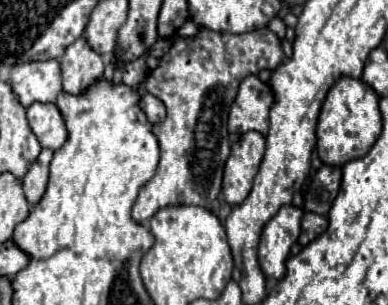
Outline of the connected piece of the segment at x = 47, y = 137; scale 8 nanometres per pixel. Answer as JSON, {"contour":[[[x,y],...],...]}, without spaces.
{"contour":[[[32,104],[26,110],[28,126],[36,134],[42,148],[56,152],[66,142],[66,126],[56,104]]]}

